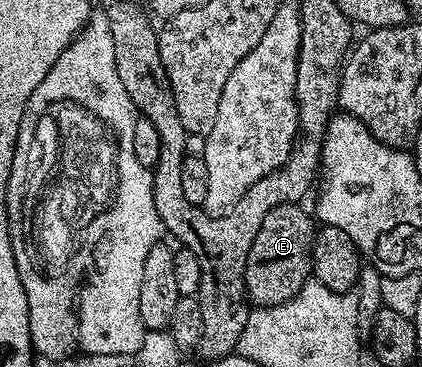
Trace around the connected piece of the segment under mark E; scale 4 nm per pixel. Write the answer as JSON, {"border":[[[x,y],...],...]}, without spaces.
{"border":[[[299,204],[278,206],[265,216],[265,220],[261,220],[257,240],[253,240],[253,248],[249,248],[245,264],[247,297],[256,307],[285,304],[297,296],[300,288],[312,277],[311,249],[317,226],[312,215],[307,215],[303,208]]]}

